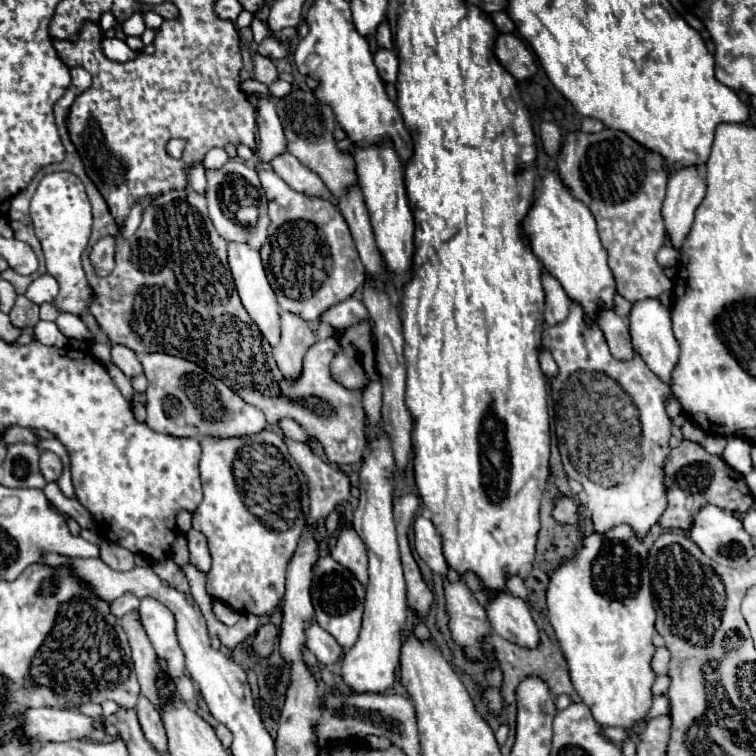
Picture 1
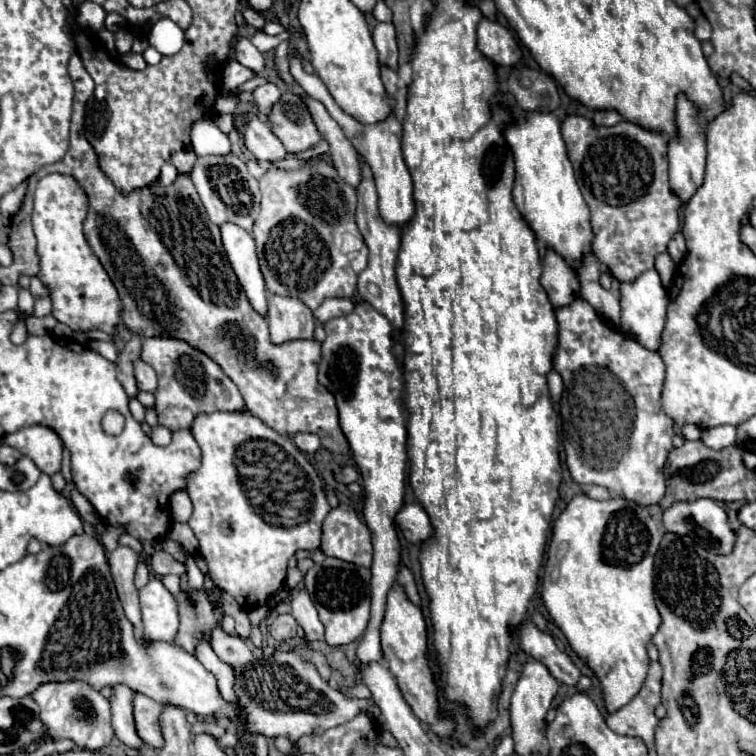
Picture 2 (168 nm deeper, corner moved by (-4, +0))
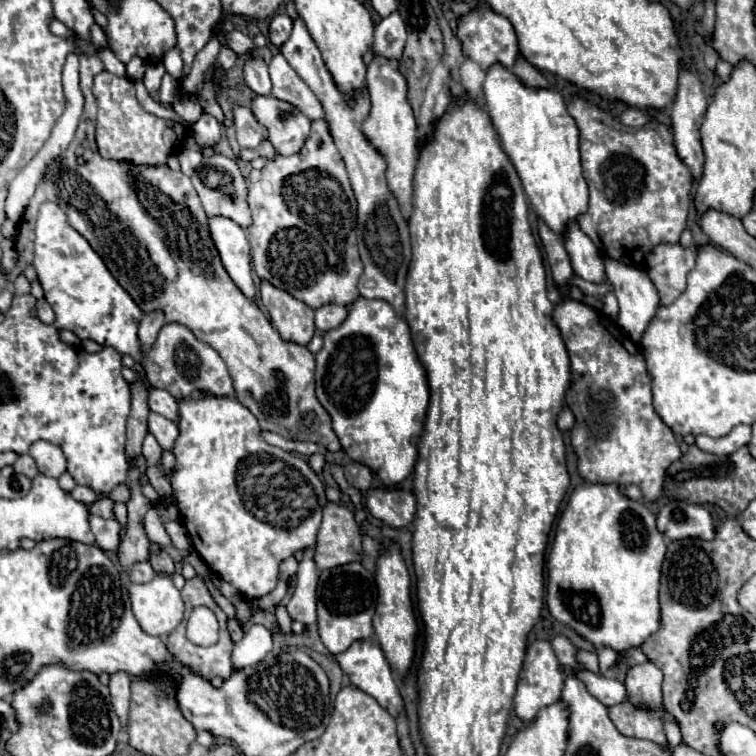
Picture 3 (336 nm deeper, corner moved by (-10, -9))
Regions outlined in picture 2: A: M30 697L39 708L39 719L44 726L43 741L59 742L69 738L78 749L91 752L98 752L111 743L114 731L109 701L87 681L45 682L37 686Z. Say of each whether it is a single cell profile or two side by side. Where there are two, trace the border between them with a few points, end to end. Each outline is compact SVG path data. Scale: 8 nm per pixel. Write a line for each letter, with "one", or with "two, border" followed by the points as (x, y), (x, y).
A: one

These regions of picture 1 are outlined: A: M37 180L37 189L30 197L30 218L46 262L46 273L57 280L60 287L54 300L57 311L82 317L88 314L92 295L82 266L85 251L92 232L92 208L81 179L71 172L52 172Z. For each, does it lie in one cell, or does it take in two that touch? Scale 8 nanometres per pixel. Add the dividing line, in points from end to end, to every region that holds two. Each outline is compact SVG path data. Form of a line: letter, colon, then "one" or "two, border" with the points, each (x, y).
A: one

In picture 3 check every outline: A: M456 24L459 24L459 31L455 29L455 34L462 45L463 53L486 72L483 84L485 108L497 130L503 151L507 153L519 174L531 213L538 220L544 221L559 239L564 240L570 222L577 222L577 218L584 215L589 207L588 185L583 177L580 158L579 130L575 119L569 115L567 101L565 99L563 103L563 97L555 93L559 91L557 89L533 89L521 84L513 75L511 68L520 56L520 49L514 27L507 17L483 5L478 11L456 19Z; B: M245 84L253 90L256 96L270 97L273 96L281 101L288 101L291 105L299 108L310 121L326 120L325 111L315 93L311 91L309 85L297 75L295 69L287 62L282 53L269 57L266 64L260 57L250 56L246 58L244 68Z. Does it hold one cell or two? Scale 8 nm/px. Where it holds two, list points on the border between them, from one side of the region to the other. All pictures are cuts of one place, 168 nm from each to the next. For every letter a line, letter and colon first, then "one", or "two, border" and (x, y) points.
A: two, border (510, 70), (499, 63), (495, 63), (485, 71)
B: two, border (268, 64), (267, 69), (271, 81), (270, 92), (272, 95)

